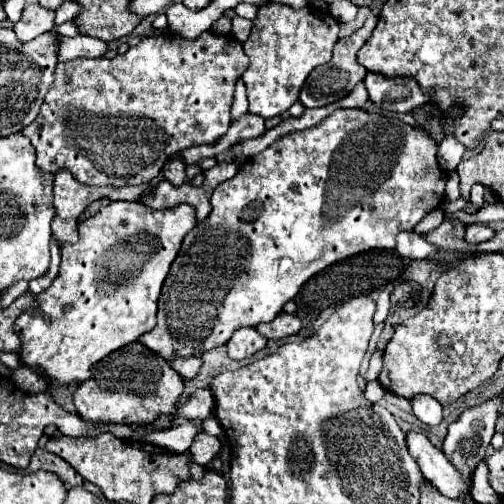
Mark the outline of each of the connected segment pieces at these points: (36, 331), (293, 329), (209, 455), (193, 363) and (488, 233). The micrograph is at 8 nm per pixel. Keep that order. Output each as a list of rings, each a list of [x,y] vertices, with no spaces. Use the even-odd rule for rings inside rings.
[[[123,200],[109,202],[95,216],[83,220],[79,224],[79,240],[75,244],[61,246],[61,268],[57,278],[37,296],[39,312],[25,312],[15,322],[15,332],[21,338],[21,362],[29,368],[39,366],[59,384],[83,382],[87,380],[87,372],[95,362],[155,328],[163,280],[169,274],[175,256],[179,254],[183,238],[195,224],[197,216],[191,204],[181,204],[169,210],[153,210],[143,202]],[[139,260],[147,262],[139,266]]]
[[[281,312],[275,320],[267,322],[267,324],[259,324],[255,326],[255,330],[265,336],[267,340],[273,338],[273,340],[281,340],[281,338],[287,338],[291,334],[297,334],[301,330],[301,320],[295,316],[295,314],[287,314],[287,312]]]
[[[199,432],[191,444],[191,454],[193,454],[193,460],[197,464],[209,464],[221,450],[221,442],[217,436],[211,436],[211,434],[205,434],[205,432]]]
[[[175,356],[171,362],[169,362],[169,366],[175,370],[175,372],[179,372],[185,380],[191,380],[191,378],[195,378],[197,376],[197,372],[199,372],[199,368],[201,368],[201,358],[199,356],[189,356],[189,358],[179,358],[179,356]]]
[[[477,222],[466,226],[465,240],[470,245],[479,244],[492,238],[494,234],[495,231],[487,224]]]

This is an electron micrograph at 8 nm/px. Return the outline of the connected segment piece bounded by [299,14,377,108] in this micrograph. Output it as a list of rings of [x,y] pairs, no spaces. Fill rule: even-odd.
[[[369,14],[367,22],[365,22],[355,34],[351,34],[351,36],[347,36],[347,38],[343,38],[343,40],[339,40],[339,42],[335,44],[331,62],[329,62],[327,66],[315,68],[315,70],[309,74],[309,78],[305,80],[305,86],[303,86],[301,94],[299,94],[299,100],[301,100],[301,104],[303,104],[305,108],[319,108],[319,106],[333,104],[333,102],[337,102],[339,98],[347,96],[347,94],[353,90],[353,86],[355,86],[359,80],[365,78],[367,70],[365,70],[361,64],[357,64],[357,52],[359,52],[359,48],[367,42],[367,38],[371,36],[375,24],[377,24],[377,16],[375,16],[375,14]]]

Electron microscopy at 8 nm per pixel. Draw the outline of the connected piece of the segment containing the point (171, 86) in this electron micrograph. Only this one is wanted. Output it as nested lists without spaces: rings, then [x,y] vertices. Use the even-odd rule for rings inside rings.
[[[203,32],[195,40],[183,40],[171,34],[147,36],[115,58],[101,56],[59,62],[41,112],[23,128],[23,134],[37,150],[37,166],[47,172],[67,168],[87,186],[119,188],[147,184],[161,172],[173,152],[211,144],[229,130],[235,82],[247,64],[243,44],[231,34],[219,36],[215,32]]]

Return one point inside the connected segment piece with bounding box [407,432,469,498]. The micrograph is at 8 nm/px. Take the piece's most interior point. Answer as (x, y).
(436, 468)

